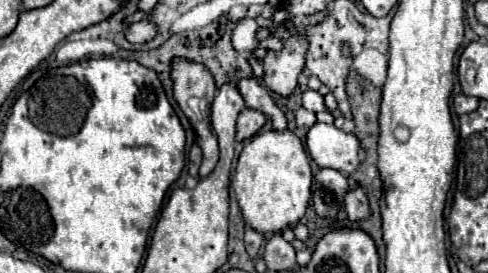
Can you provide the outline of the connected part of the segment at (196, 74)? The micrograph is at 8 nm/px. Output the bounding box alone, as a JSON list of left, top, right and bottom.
[170,58,218,178]

